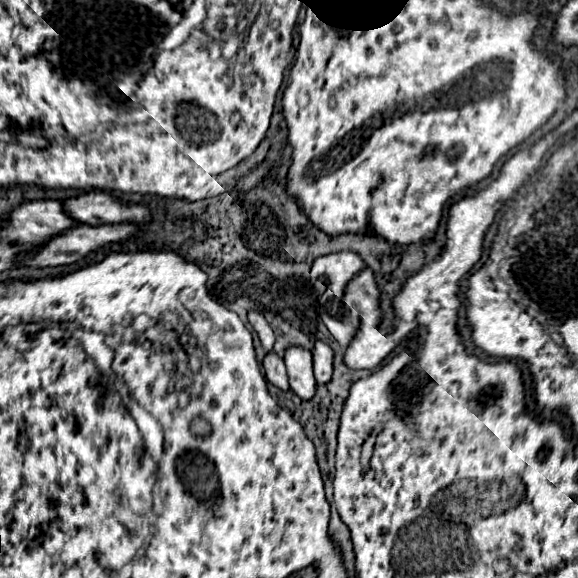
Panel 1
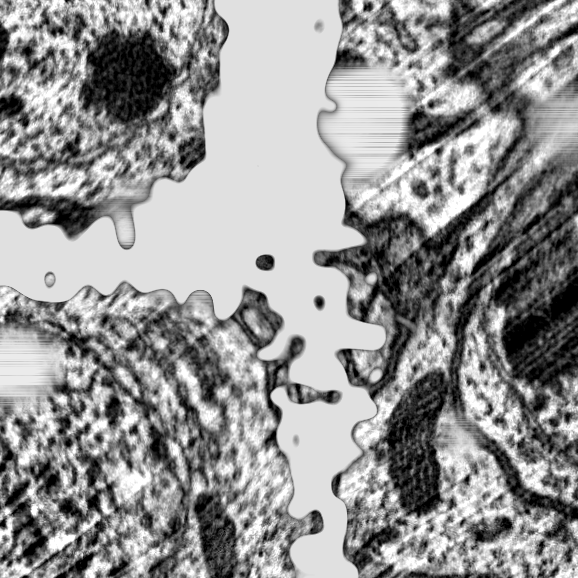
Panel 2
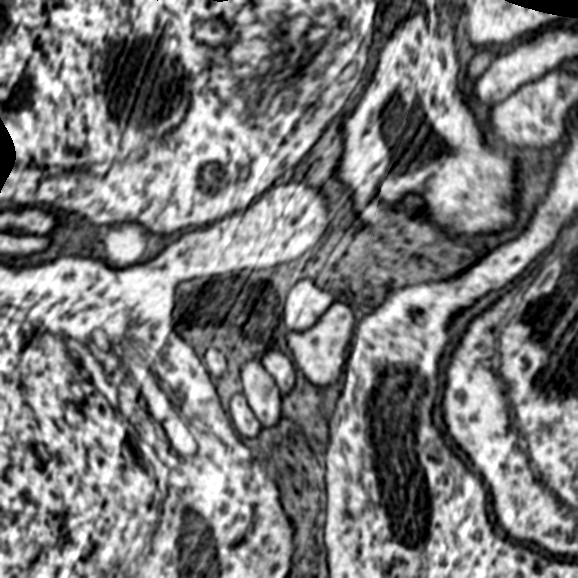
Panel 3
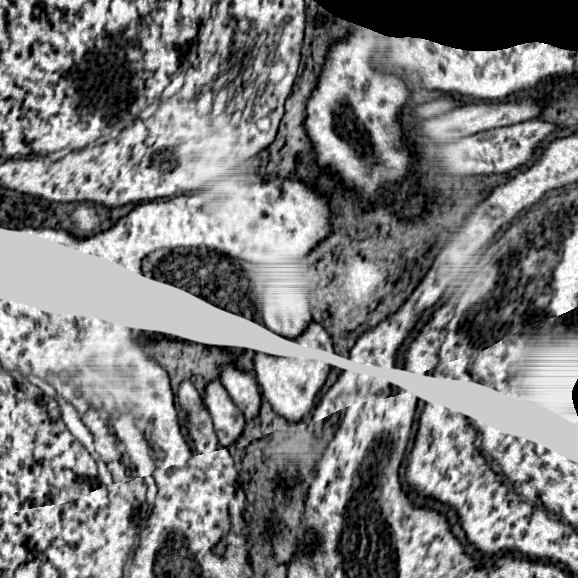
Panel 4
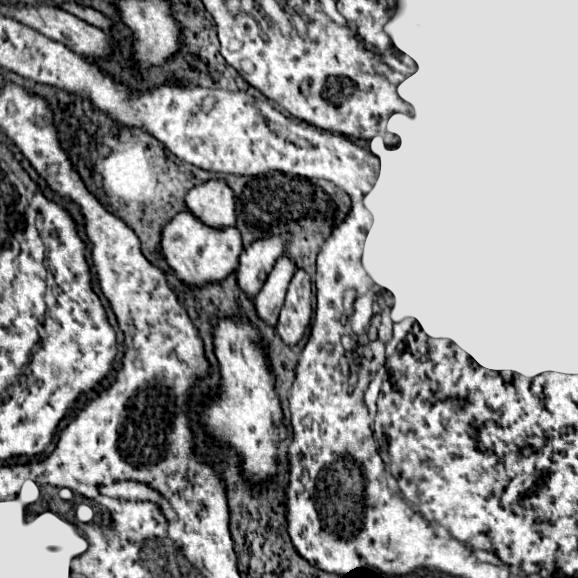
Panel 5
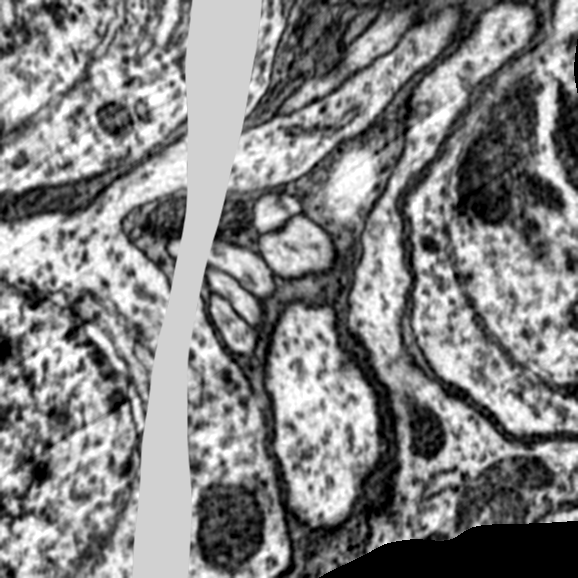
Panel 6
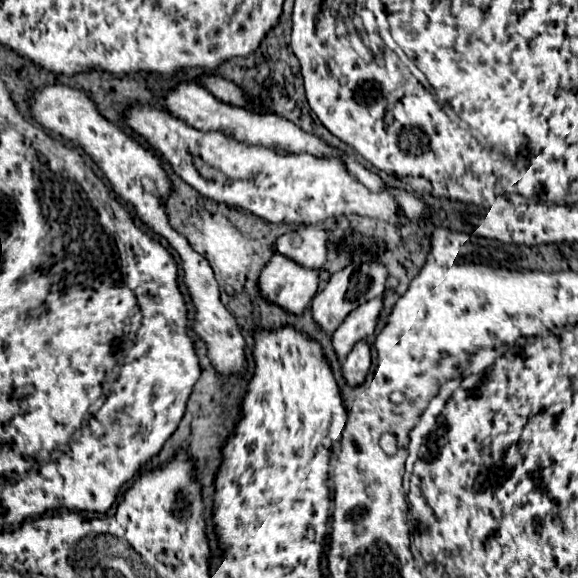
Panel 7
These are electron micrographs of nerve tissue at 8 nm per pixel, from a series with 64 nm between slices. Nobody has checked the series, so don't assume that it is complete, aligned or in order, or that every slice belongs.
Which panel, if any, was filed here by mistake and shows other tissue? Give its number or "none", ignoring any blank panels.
none

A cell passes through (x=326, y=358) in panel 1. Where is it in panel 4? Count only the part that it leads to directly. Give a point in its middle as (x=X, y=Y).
(x=244, y=391)

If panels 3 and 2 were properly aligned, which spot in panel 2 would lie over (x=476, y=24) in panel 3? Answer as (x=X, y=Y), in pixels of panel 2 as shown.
(x=461, y=3)

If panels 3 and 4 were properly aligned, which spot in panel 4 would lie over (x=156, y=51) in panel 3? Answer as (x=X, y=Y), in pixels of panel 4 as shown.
(x=130, y=57)

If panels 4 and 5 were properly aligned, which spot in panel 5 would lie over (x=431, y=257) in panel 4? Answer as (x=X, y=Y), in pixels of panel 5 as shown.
(x=63, y=157)

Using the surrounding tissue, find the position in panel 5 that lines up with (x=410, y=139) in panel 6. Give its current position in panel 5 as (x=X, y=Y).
(x=66, y=150)

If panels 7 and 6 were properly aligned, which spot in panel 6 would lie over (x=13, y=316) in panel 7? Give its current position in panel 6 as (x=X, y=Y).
(x=561, y=237)

